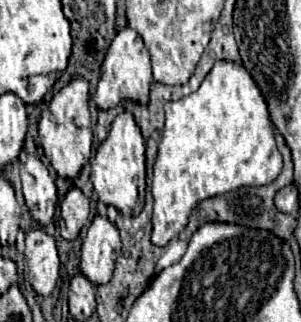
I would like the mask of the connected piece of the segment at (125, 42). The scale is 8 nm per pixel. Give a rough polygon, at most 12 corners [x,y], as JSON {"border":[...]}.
{"border":[[120,30],[92,98],[98,110],[122,100],[148,104],[152,66],[144,40]]}

